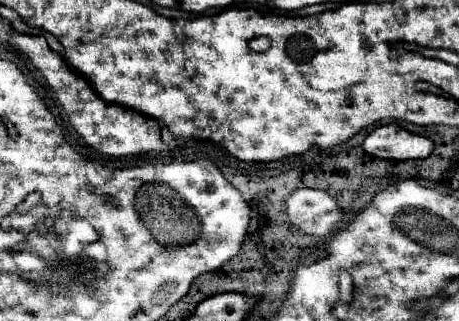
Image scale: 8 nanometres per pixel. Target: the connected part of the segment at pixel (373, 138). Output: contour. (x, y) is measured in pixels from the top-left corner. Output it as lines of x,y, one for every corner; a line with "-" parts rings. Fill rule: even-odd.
387,124
375,128
365,138
363,150
375,158
413,160
427,158
433,152
433,142
427,136
419,136
395,124

